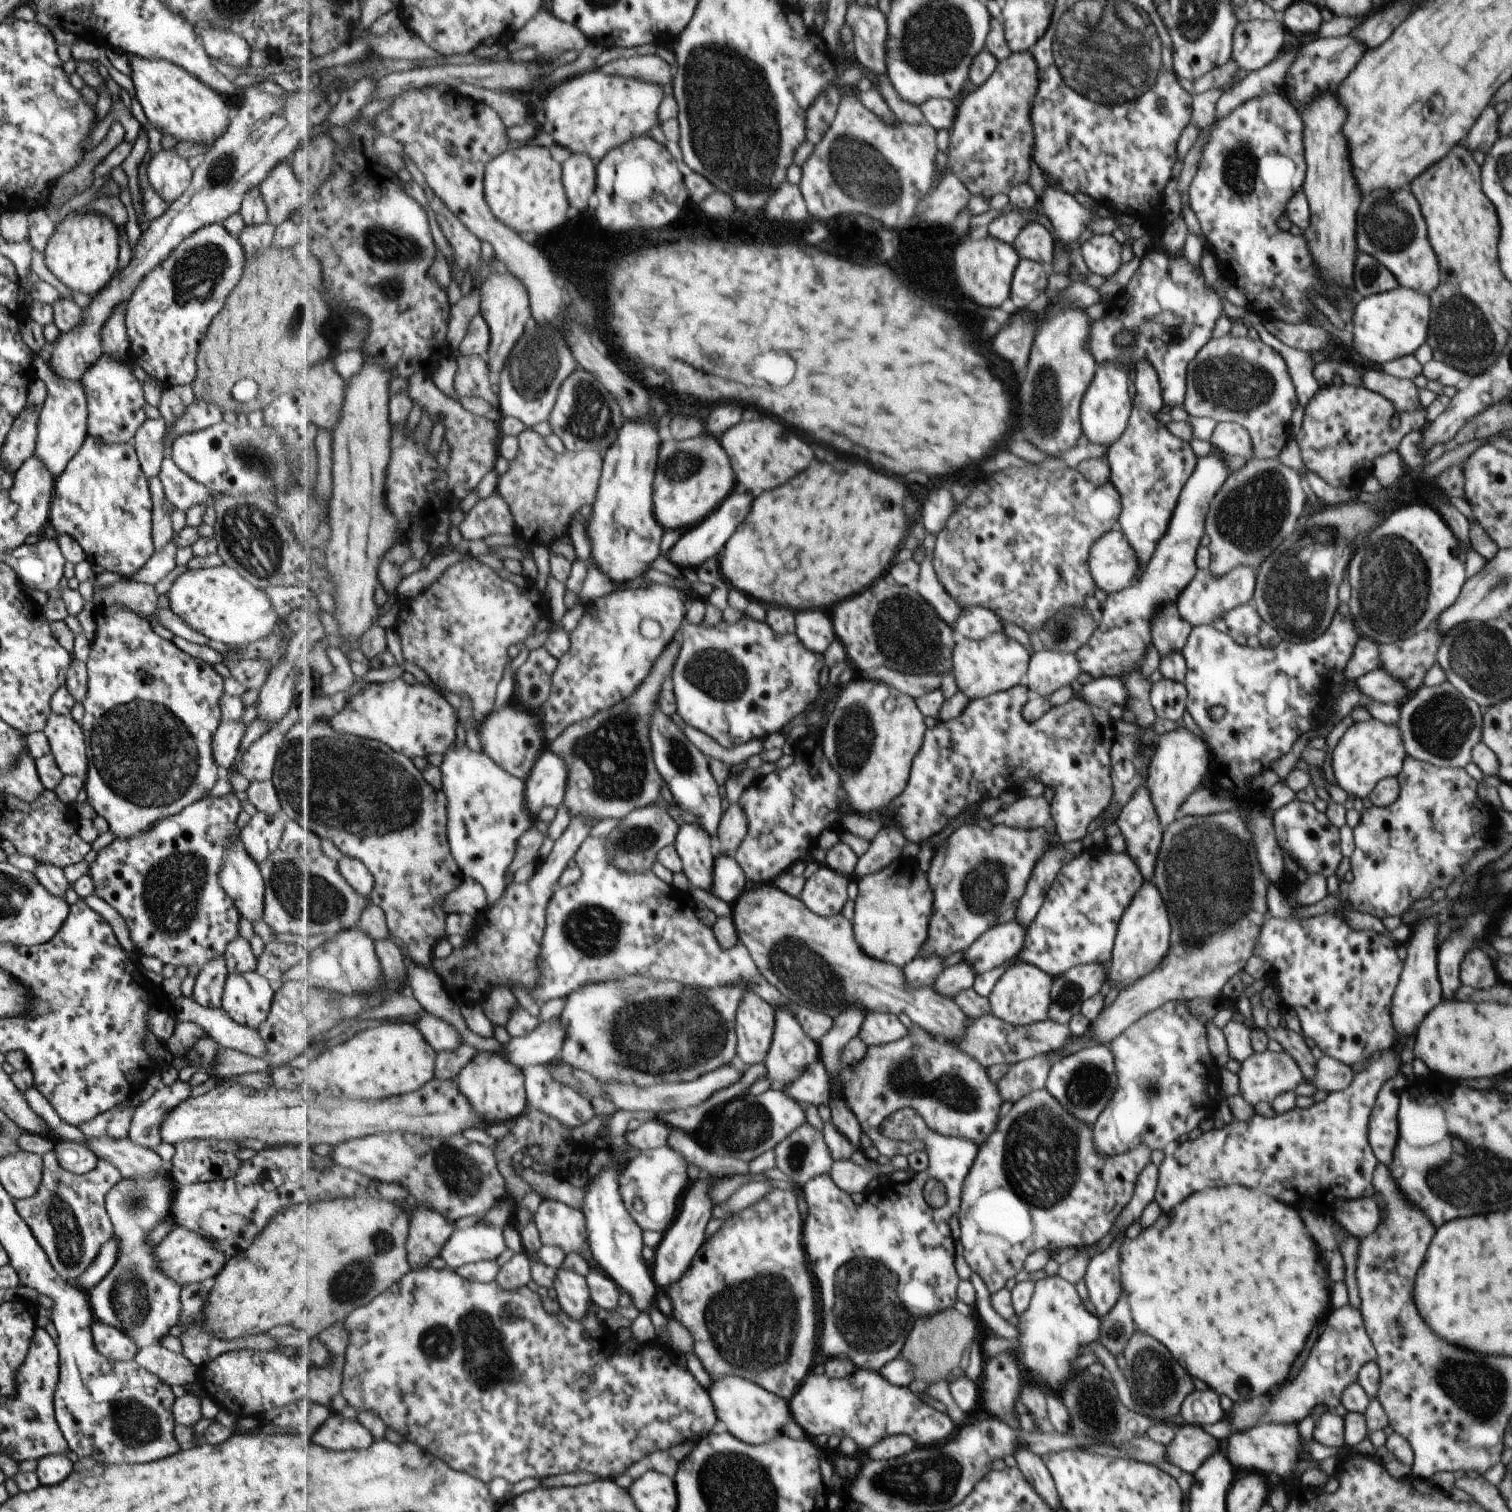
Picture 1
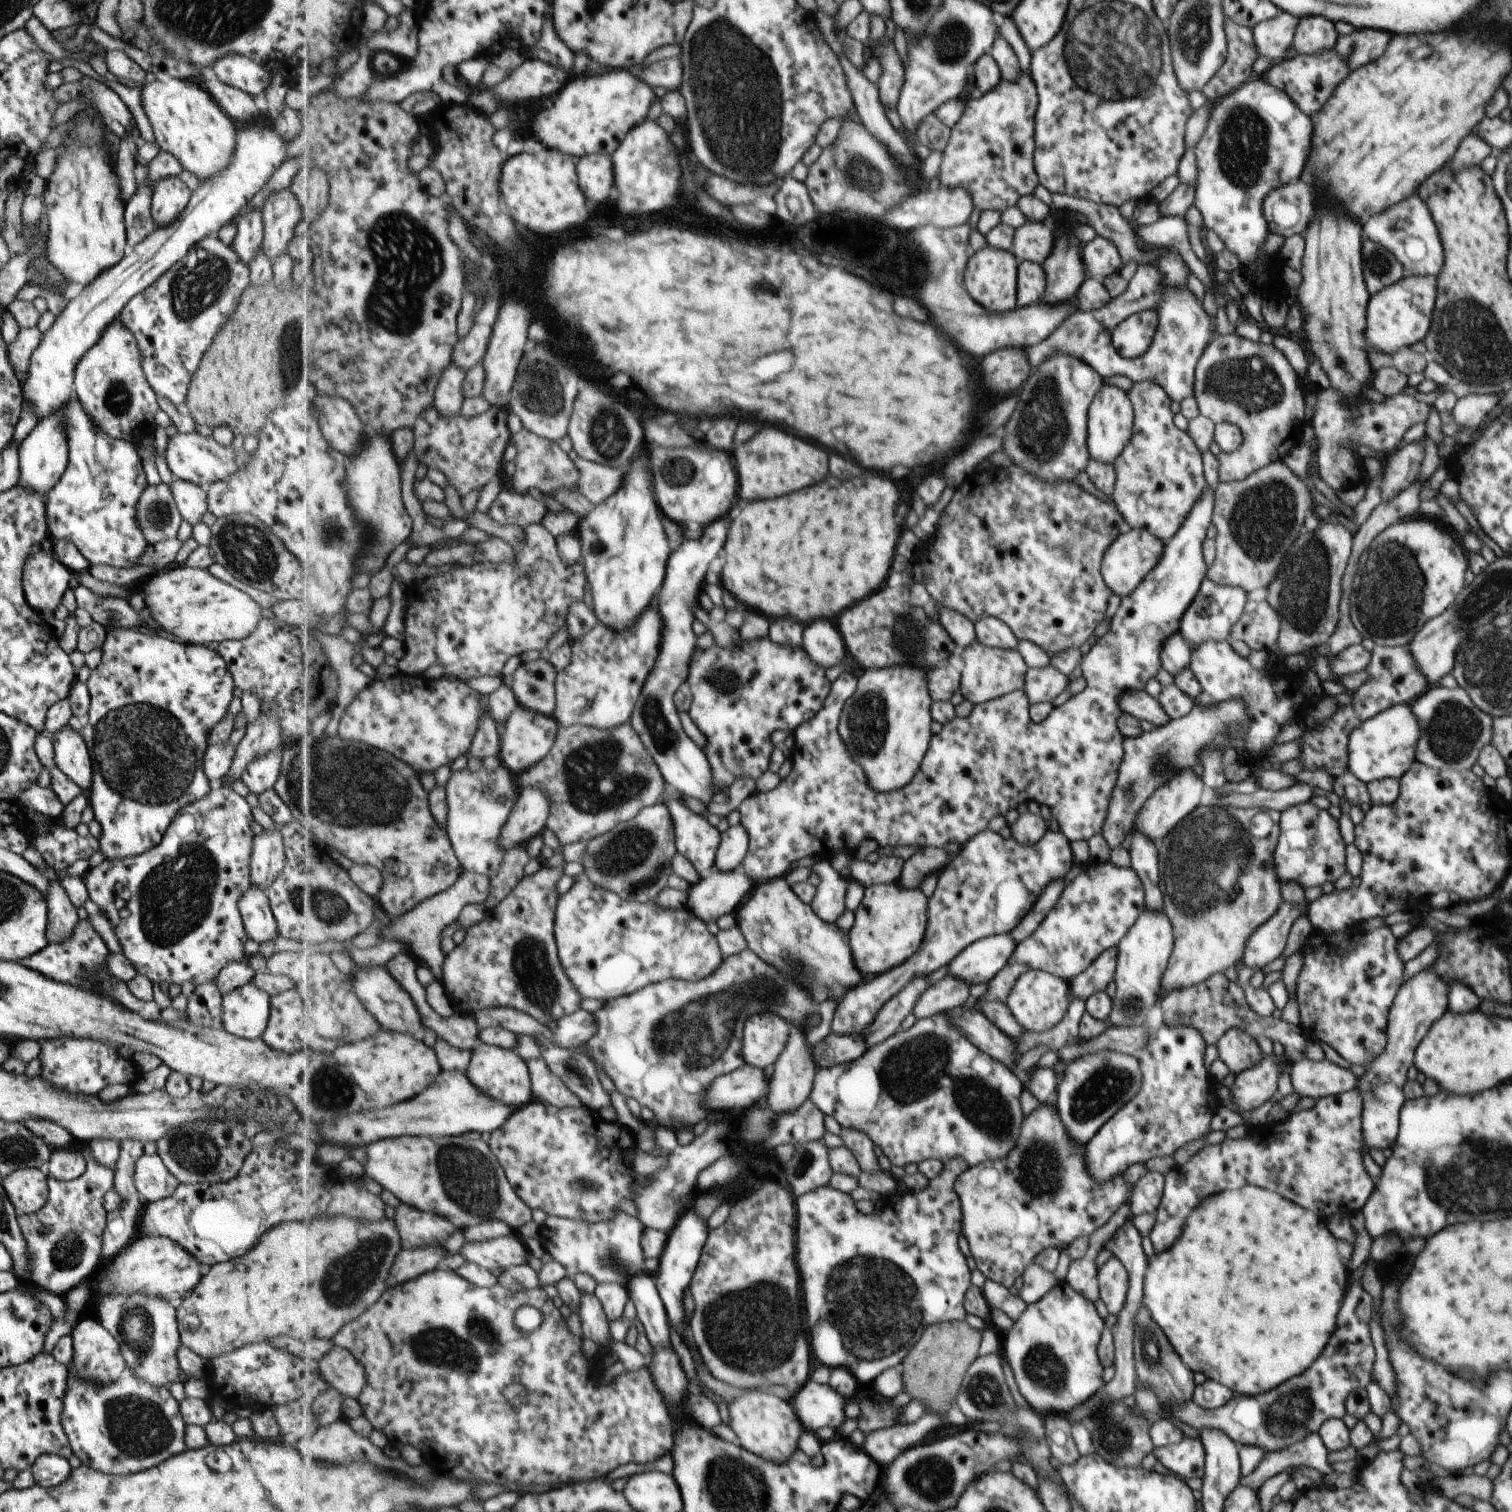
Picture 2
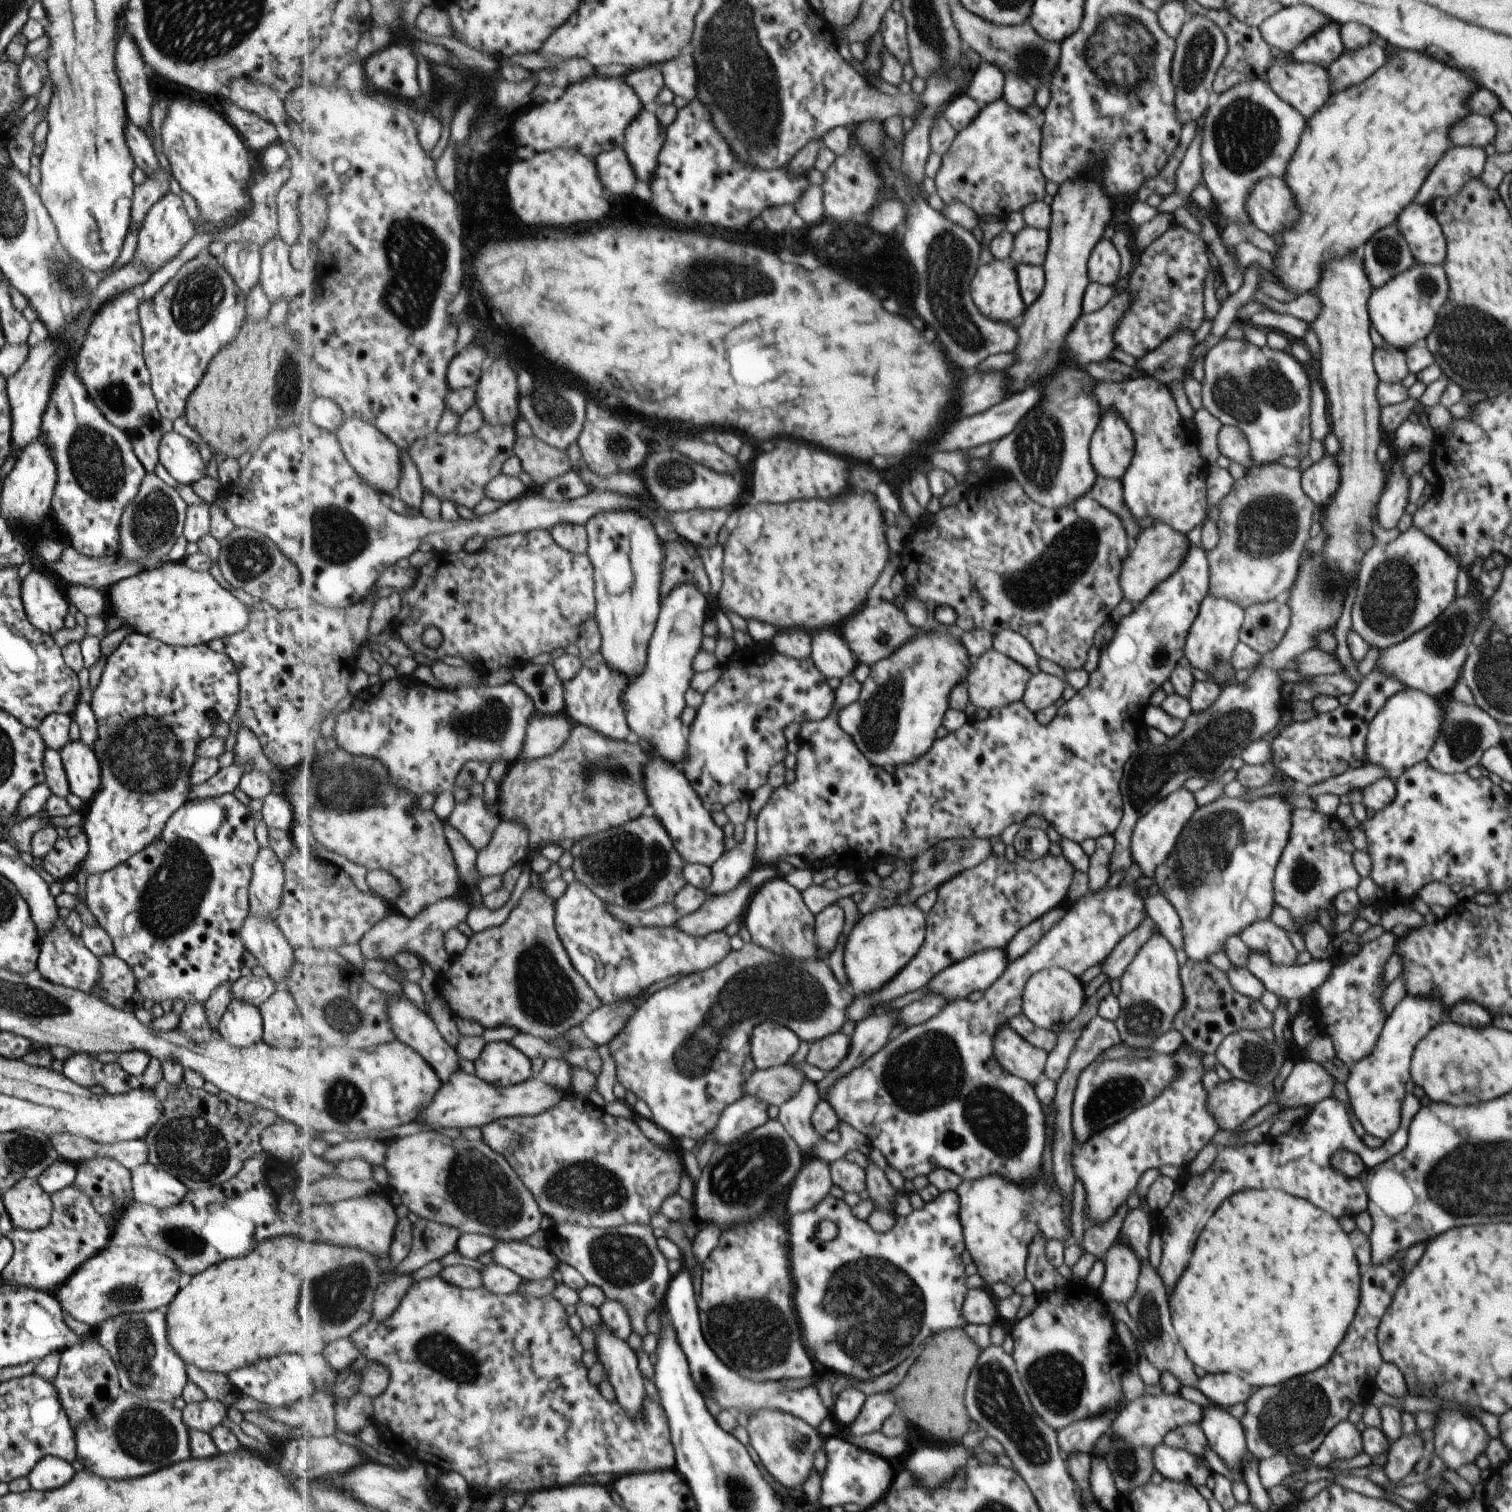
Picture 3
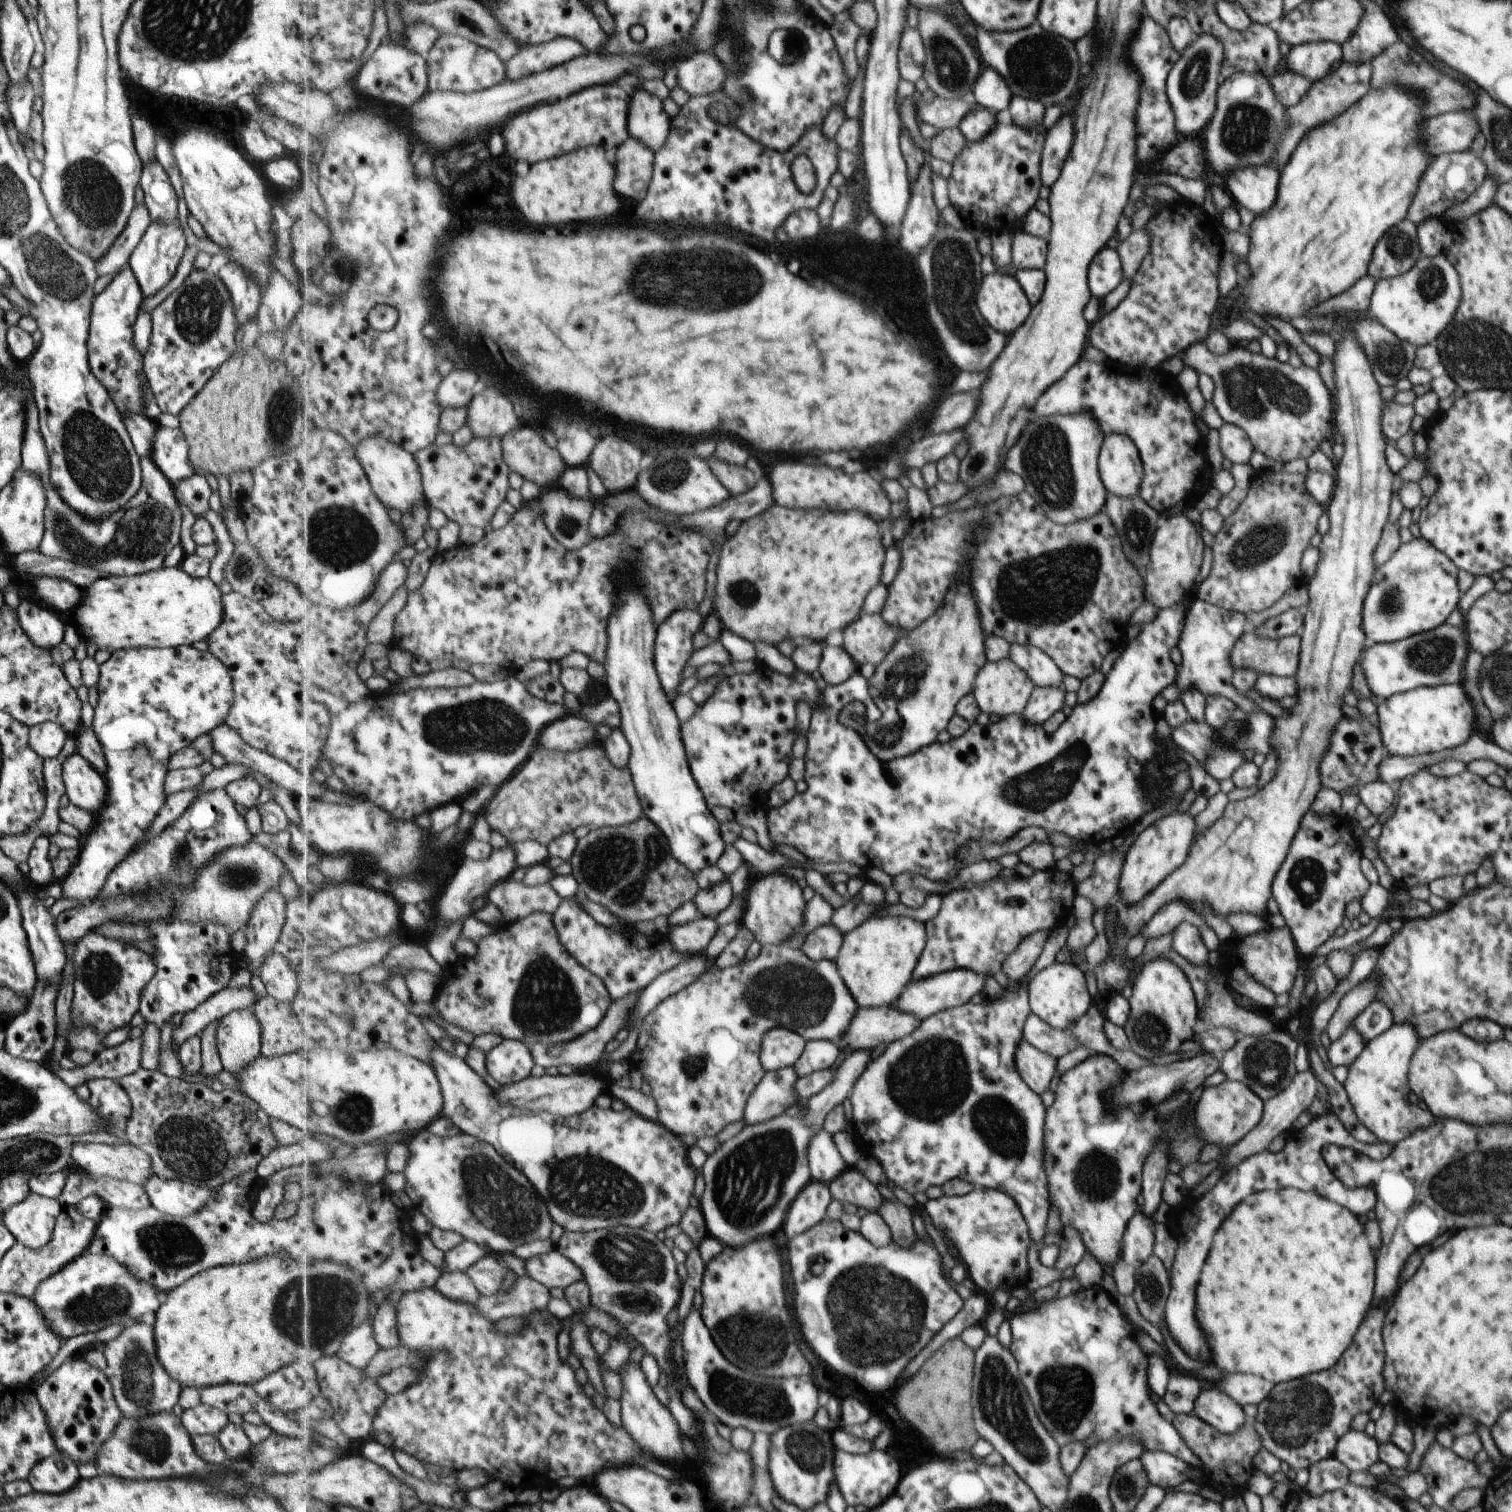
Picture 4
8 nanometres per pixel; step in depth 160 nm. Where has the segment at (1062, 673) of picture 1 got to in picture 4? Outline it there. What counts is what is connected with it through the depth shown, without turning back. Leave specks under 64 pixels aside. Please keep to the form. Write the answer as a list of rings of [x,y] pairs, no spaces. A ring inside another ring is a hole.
[[[1035,687],[1032,694],[1019,714],[1029,725],[1037,725],[1039,728],[1054,713],[1061,710],[1064,690],[1053,687]]]

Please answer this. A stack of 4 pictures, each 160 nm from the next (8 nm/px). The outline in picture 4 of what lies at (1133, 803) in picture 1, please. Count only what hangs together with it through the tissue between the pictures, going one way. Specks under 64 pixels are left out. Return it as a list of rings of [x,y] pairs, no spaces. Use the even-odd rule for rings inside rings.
[[[1188,922],[1179,923],[1174,928],[1170,948],[1193,966],[1208,966],[1207,952],[1209,950],[1206,941],[1201,938],[1197,928]]]

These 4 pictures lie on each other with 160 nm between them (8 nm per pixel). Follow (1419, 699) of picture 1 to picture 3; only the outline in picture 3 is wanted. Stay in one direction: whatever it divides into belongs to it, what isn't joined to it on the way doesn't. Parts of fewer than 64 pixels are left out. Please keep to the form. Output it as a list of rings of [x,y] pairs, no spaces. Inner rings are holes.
[[[1449,695],[1441,697],[1439,704],[1443,713],[1440,733],[1426,754],[1426,761],[1437,772],[1465,773],[1467,768],[1478,764],[1484,750],[1501,743],[1497,722],[1479,707],[1465,706]]]

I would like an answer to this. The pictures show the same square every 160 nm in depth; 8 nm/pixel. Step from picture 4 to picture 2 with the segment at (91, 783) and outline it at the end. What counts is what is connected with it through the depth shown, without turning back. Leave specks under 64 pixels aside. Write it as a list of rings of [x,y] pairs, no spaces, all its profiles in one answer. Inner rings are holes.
[[[65,726],[49,737],[52,740],[55,766],[85,794],[92,781],[92,764],[80,733]]]

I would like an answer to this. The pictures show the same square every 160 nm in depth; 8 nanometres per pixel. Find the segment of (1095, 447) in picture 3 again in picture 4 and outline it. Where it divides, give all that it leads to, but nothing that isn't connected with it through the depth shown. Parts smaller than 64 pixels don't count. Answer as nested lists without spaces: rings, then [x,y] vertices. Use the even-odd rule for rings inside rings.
[[[1104,435],[1098,454],[1100,479],[1108,493],[1132,498],[1140,492],[1144,472],[1139,452],[1125,435]]]

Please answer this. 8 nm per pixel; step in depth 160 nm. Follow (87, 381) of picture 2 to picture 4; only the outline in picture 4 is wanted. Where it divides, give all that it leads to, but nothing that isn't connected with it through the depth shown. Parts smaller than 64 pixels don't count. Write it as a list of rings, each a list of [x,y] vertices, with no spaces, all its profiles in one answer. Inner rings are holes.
[[[125,265],[91,301],[86,338],[87,362],[93,376],[105,387],[121,418],[125,409],[142,414],[143,388],[138,377],[138,372],[141,371],[141,353],[132,347],[132,326],[142,298],[131,269]]]

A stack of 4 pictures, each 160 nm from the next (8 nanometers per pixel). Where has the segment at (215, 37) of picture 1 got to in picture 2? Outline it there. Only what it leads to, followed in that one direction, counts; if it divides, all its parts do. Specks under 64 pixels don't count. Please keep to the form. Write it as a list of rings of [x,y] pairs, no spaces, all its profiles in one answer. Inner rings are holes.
[[[228,54],[214,61],[210,74],[219,82],[236,88],[251,98],[269,86],[271,74],[256,62],[241,55]]]

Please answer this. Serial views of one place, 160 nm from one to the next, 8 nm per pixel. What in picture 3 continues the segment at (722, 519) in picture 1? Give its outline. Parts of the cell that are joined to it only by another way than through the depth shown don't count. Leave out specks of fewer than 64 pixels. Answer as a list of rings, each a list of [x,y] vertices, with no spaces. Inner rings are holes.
[[[685,583],[662,600],[660,619],[648,648],[648,663],[643,674],[633,679],[624,690],[622,700],[634,738],[637,739],[639,734],[659,754],[667,756],[671,762],[675,760],[680,766],[688,755],[690,735],[690,727],[681,722],[681,714],[687,708],[685,692],[691,688],[689,684],[696,672],[693,663],[702,649],[704,626],[709,621],[709,600],[704,594],[693,583]]]

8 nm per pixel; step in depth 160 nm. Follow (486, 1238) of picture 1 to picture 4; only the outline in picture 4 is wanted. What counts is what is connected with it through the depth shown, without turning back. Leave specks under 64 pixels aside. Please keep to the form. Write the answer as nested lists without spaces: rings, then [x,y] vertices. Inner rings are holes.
[[[559,1250],[523,1261],[527,1274],[551,1290],[566,1290],[572,1284],[585,1280],[584,1270]]]

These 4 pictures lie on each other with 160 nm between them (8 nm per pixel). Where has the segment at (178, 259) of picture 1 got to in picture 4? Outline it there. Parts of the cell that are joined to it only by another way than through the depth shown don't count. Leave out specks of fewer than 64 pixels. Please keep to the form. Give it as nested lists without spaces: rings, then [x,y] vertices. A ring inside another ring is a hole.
[[[192,269],[181,285],[153,309],[150,321],[152,326],[150,345],[143,353],[140,366],[160,412],[177,416],[204,387],[220,364],[235,352],[235,331],[238,326],[234,319],[230,296],[226,286],[216,274]]]

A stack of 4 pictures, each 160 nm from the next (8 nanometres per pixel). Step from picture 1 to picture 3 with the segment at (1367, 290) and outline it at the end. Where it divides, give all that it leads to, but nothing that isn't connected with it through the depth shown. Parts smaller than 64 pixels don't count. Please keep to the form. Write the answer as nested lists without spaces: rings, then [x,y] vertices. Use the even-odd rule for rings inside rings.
[[[1397,223],[1381,228],[1381,232],[1377,232],[1377,236],[1369,240],[1369,244],[1365,244],[1363,256],[1364,272],[1373,289],[1407,271],[1415,262]]]

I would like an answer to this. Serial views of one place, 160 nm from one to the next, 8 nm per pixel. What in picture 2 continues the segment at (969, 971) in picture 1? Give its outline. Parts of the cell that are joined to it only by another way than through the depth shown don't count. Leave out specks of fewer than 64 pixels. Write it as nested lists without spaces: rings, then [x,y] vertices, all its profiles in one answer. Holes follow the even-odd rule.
[[[947,974],[921,995],[913,1009],[914,1016],[928,1019],[954,1008],[965,1008],[971,1000],[969,987],[965,981]]]

